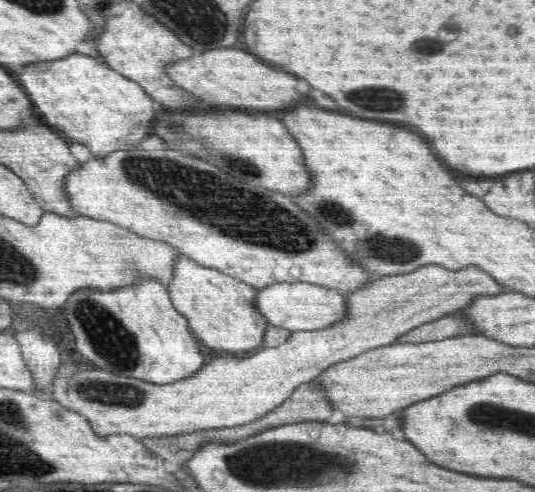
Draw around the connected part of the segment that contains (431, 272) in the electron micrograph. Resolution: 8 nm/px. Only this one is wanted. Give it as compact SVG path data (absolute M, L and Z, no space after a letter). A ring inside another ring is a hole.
M439 265L418 267L406 274L382 276L365 287L346 295L347 317L329 327L313 331L291 332L287 341L279 347L259 349L249 357L216 357L205 367L180 382L157 384L135 378L115 375L107 370L89 369L77 371L67 383L65 407L83 415L97 436L131 435L136 438L160 438L197 430L237 427L263 418L268 411L283 403L301 384L317 379L328 367L353 359L379 347L394 344L401 335L424 323L451 315L467 307L483 293L486 297L499 295L503 287L479 267L465 267L457 271Z

